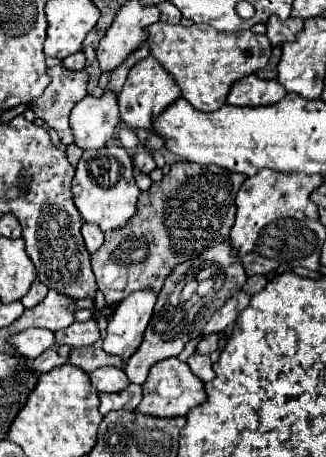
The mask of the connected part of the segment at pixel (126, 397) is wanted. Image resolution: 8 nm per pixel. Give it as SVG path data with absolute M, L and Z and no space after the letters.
M129 384L125 390L115 392L115 394L101 392L99 398L101 398L101 408L99 408L101 414L107 414L111 410L127 410L127 412L131 412L141 402L141 386Z

